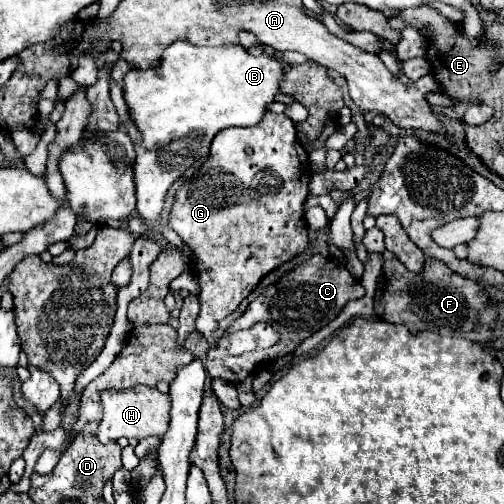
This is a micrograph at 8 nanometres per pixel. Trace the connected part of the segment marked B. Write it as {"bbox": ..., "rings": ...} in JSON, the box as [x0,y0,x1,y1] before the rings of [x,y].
{"bbox":[124,41,284,221],"rings":[[[190,41],[172,43],[158,69],[132,69],[124,77],[124,97],[136,127],[142,133],[142,143],[136,145],[134,181],[138,193],[138,213],[142,219],[160,221],[164,211],[164,199],[172,183],[200,157],[208,155],[214,135],[230,125],[252,127],[258,125],[268,111],[268,105],[280,95],[284,81],[284,61],[278,61],[276,51],[264,49],[260,55],[252,55],[246,47],[232,43],[220,47],[198,47]]]}

